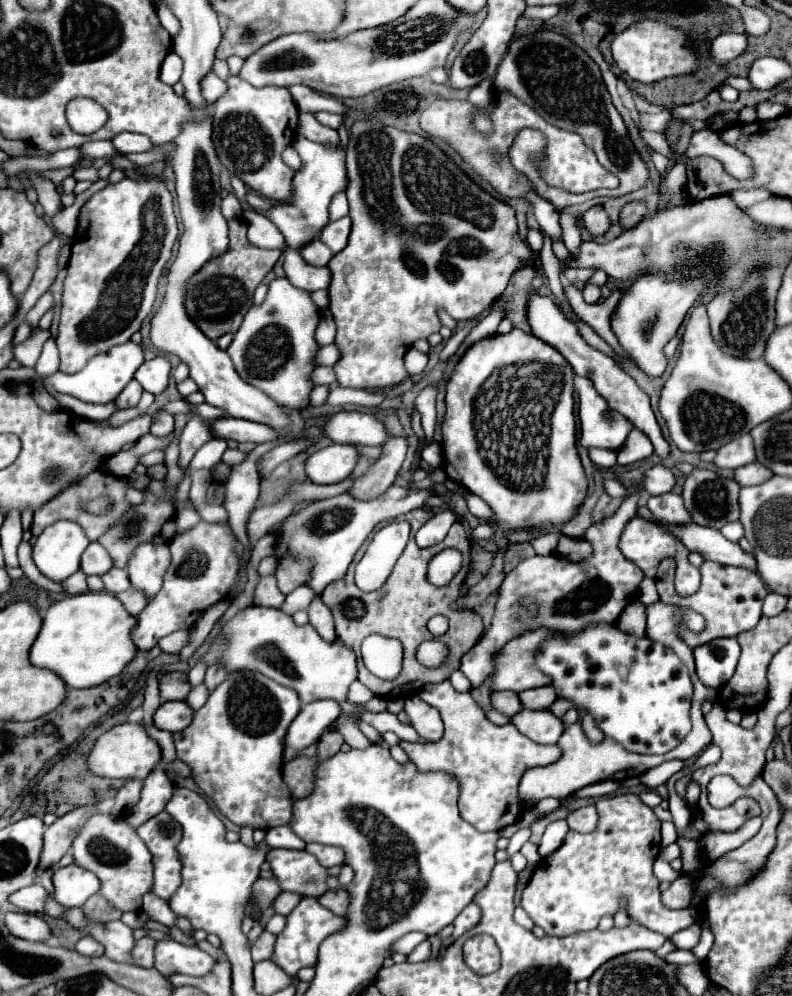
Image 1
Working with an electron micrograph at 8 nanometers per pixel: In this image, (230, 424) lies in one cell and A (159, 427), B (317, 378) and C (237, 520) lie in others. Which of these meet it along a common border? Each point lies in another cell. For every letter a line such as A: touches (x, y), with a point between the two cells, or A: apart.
A: apart
B: apart
C: touches (270, 441)

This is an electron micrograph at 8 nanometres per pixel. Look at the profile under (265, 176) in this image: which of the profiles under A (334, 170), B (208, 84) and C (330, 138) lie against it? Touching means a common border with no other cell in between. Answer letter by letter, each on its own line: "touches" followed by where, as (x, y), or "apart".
A: touches (292, 191)
B: touches (222, 93)
C: touches (297, 123)

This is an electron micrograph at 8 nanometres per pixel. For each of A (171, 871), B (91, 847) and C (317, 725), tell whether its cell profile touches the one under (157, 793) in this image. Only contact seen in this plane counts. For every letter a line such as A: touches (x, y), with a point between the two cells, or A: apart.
A: touches (149, 818)
B: touches (129, 823)
C: apart

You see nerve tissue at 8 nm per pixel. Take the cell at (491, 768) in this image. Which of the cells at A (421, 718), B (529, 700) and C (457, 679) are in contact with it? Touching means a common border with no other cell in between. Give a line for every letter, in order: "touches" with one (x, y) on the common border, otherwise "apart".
A: touches (440, 715)
B: apart
C: touches (455, 688)

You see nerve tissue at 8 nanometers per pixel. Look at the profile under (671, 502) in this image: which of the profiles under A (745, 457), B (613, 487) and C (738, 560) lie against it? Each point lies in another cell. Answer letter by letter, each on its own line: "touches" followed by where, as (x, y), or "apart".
A: apart
B: apart
C: touches (678, 525)

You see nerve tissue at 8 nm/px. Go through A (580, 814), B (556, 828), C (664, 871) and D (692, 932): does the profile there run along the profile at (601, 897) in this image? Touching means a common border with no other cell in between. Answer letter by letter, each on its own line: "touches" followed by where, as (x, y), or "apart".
A: touches (596, 823)
B: touches (558, 847)
C: touches (653, 870)
D: touches (682, 929)

